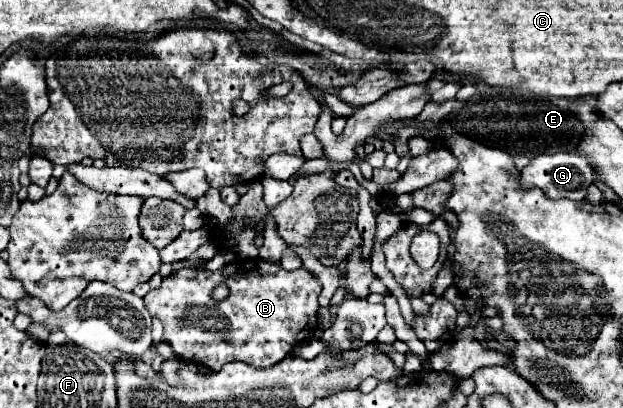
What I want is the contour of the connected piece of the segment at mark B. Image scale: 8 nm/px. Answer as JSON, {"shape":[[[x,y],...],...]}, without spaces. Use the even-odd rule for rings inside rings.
{"shape":[[[257,257],[227,263],[213,273],[181,269],[173,277],[165,277],[159,289],[145,295],[145,307],[163,321],[163,339],[171,343],[181,361],[201,365],[201,359],[213,359],[213,367],[223,367],[229,360],[246,359],[254,367],[271,367],[317,331],[319,293],[319,279],[307,269],[285,271],[279,263]],[[219,283],[229,287],[229,295],[223,301],[213,301],[211,293]]]}

